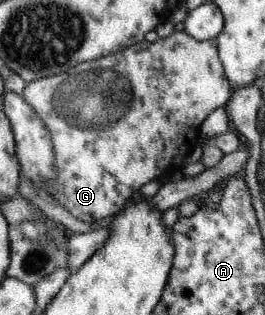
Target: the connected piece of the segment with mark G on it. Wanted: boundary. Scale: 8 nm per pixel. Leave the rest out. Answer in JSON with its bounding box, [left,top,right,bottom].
[22,31,233,223]

